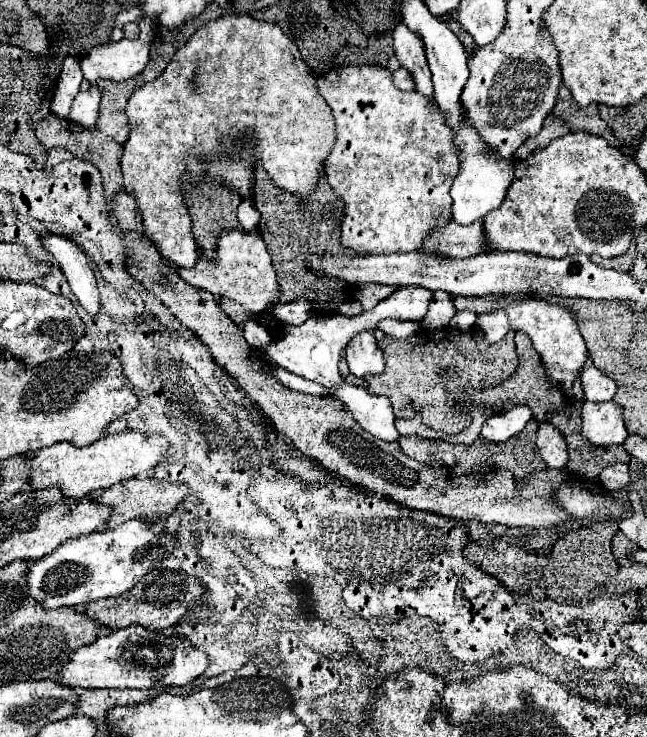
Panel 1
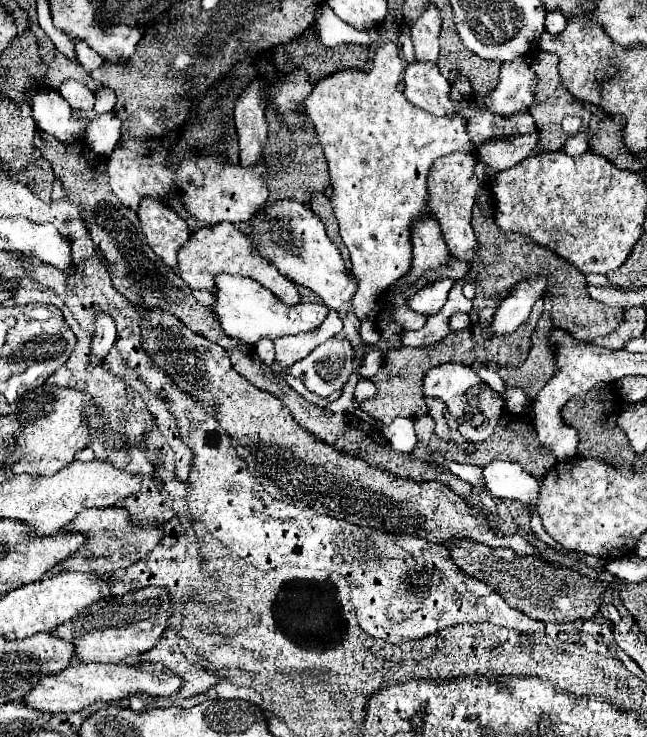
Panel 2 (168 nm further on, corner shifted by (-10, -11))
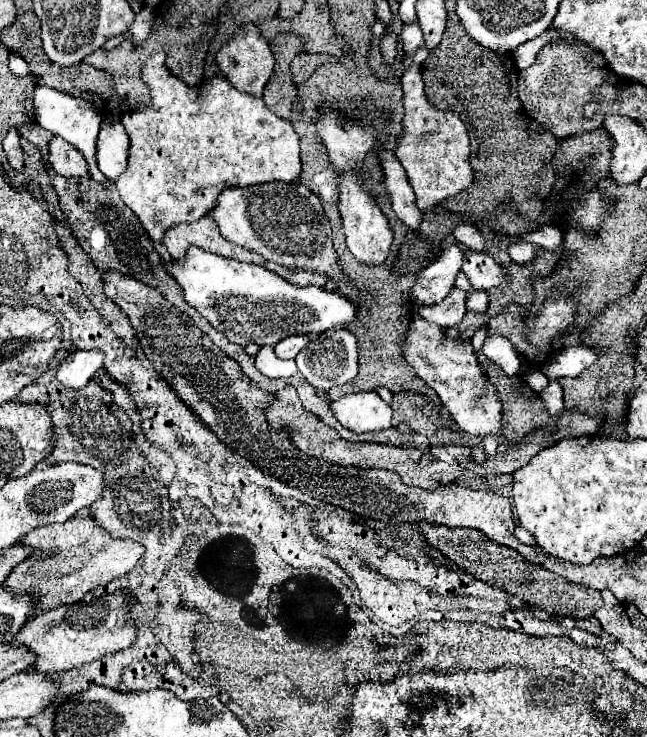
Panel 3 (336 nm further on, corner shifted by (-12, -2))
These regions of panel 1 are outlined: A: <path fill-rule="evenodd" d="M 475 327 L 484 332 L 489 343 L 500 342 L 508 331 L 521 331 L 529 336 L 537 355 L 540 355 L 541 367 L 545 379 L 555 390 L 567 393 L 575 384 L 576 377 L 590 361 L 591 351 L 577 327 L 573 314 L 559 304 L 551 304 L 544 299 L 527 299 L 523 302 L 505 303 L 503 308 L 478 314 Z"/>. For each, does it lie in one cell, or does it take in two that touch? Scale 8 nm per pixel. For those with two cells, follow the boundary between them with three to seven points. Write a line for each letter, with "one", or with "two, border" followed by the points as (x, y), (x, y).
A: one

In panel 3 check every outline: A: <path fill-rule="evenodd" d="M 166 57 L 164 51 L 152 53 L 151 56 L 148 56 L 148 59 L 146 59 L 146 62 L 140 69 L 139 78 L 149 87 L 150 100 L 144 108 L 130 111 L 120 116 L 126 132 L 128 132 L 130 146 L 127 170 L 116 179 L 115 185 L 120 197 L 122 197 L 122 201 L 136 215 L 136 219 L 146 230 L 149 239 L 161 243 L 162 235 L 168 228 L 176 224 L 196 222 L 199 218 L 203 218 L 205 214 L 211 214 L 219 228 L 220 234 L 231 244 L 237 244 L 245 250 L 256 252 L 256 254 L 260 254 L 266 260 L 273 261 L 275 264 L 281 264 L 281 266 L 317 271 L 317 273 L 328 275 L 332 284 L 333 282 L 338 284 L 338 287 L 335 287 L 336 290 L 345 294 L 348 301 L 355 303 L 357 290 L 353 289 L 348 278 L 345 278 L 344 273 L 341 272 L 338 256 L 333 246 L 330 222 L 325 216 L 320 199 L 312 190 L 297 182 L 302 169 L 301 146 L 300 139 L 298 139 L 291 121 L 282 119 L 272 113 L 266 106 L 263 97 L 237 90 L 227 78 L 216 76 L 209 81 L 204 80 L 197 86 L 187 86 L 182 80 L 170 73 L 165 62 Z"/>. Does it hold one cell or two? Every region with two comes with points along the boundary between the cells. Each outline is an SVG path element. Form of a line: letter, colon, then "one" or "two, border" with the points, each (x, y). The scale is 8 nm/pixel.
A: two, border (296, 182), (272, 180), (251, 185), (228, 186), (218, 194), (210, 213)

